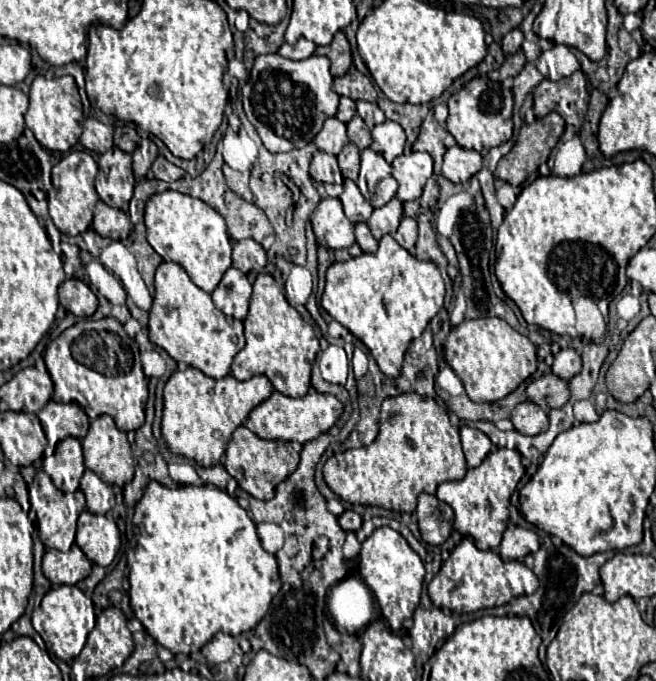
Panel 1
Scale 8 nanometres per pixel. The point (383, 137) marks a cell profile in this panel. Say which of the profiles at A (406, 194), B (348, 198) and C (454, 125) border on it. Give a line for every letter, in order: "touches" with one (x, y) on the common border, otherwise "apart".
A: touches (395, 157)
B: apart
C: apart

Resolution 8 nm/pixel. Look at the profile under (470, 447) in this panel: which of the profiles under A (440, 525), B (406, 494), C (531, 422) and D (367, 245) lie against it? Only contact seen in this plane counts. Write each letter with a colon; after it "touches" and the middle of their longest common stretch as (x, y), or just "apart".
A: apart
B: touches (462, 448)
C: apart
D: apart

